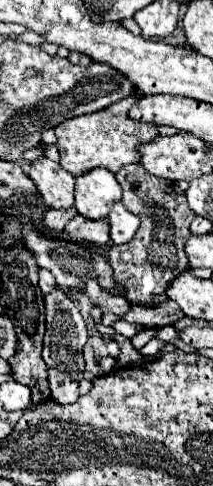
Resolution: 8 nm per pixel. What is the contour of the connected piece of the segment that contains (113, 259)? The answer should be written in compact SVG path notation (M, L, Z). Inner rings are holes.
M131 163L125 165L117 171L117 181L123 189L123 203L125 207L135 213L141 219L141 225L135 233L135 237L125 243L125 245L111 245L109 253L107 253L107 261L113 269L113 279L117 279L117 287L125 287L125 299L133 301L133 305L143 305L143 307L157 307L159 303L153 303L153 297L157 295L165 295L169 281L175 279L179 273L189 269L189 259L185 255L185 239L189 239L189 223L195 217L195 213L189 209L187 199L183 195L183 191L179 189L177 183L169 181L169 179L161 179L155 175L149 175L149 171L145 171L145 167L141 163Z

